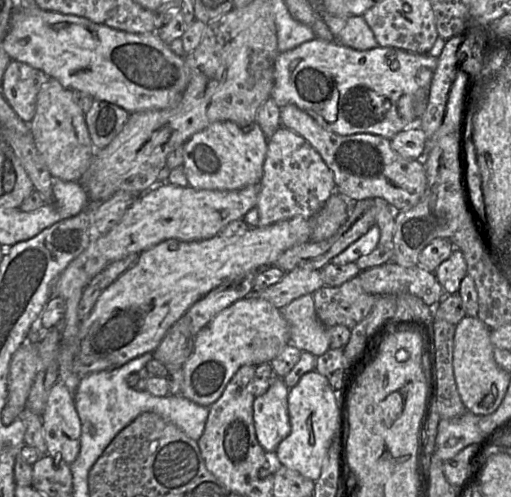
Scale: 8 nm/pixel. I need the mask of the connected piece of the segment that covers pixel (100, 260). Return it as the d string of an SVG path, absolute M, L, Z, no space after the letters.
M167 182L157 185L138 196L134 203L127 209L122 219L109 232L93 238L89 246L69 263L54 281L52 296L61 297L66 304L64 330L58 350L58 381L63 383L72 395L75 393L80 382L80 377L73 370L73 359L77 351L77 334L80 326L77 313L78 305L83 291L90 281L108 264L124 259L131 254L140 254L164 240L199 241L219 235L227 224L234 220L241 220L250 209L256 207L258 193L259 185L249 185L237 190L197 190L189 185L181 187Z

